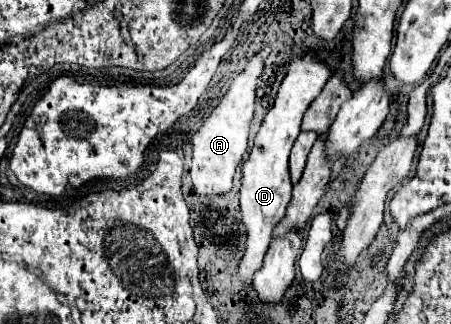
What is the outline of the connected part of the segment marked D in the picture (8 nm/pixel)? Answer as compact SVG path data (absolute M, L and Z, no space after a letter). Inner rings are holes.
M298 55L290 61L288 73L282 79L282 85L278 89L276 101L272 109L266 113L262 127L256 135L254 147L244 163L242 169L242 187L240 187L240 209L242 209L242 223L248 231L248 247L246 253L238 265L240 277L250 285L254 271L262 267L262 257L270 245L272 229L278 225L278 221L284 217L286 207L290 203L290 169L288 169L288 155L292 149L294 139L300 133L302 115L308 109L308 105L320 95L326 81L330 79L332 71L326 65L326 61L314 57L314 55Z

